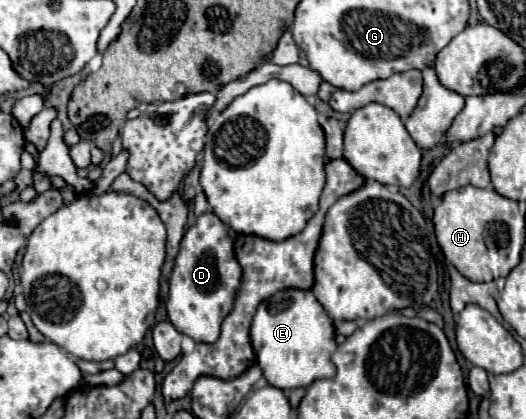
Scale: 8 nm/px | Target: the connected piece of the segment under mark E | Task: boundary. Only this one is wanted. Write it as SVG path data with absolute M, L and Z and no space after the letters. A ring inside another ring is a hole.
M284 289L262 301L251 322L250 340L266 381L278 389L308 387L312 381L328 379L336 373L330 361L336 349L334 323L312 291Z

